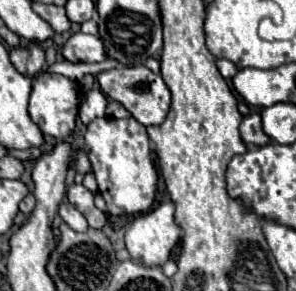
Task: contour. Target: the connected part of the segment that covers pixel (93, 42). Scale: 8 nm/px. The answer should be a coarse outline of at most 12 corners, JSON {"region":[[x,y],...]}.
{"region":[[79,31],[65,43],[71,63],[101,63],[107,49],[101,37]]}

